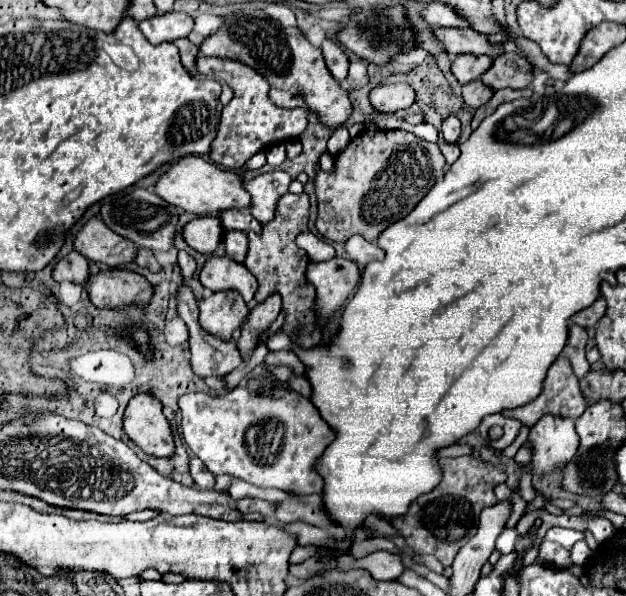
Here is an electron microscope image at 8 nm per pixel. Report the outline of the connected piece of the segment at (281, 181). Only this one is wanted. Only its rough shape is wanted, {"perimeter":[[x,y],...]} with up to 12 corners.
{"perimeter":[[274,170],[244,182],[252,216],[262,224],[276,218],[290,174]]}

